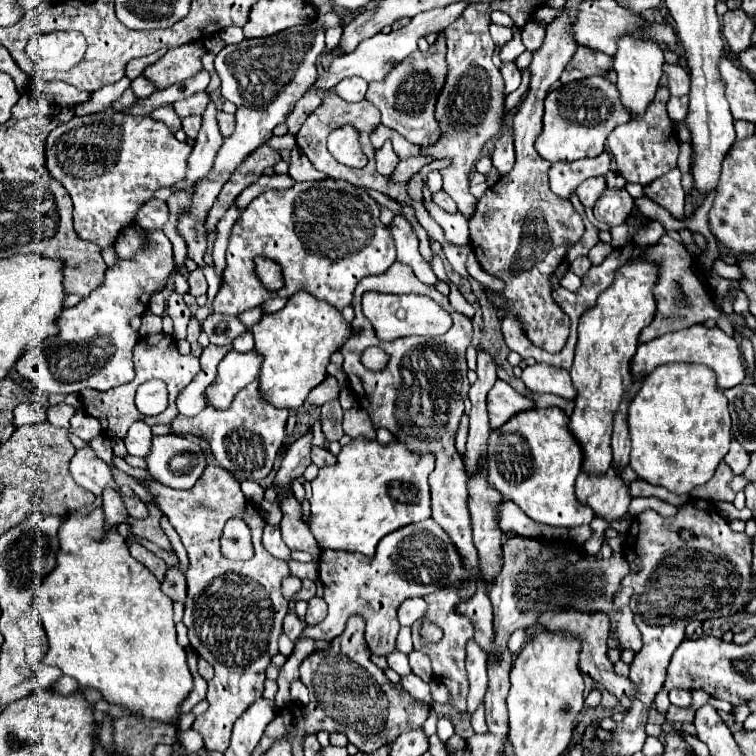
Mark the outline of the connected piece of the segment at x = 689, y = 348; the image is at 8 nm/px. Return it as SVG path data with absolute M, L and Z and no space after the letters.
M703 324L663 334L651 342L639 344L635 356L631 358L631 374L635 380L643 380L651 370L655 370L661 364L669 362L685 362L685 364L703 364L711 368L717 376L717 386L721 390L733 388L743 382L745 378L745 366L741 358L741 350L735 338L729 338L721 328L705 328Z

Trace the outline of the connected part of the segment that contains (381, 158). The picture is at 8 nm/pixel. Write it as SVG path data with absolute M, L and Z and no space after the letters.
M387 142L383 148L375 150L375 162L377 162L377 172L383 174L383 176L389 176L389 174L395 170L399 158L397 158L397 154L393 152L393 148L391 148L389 142Z

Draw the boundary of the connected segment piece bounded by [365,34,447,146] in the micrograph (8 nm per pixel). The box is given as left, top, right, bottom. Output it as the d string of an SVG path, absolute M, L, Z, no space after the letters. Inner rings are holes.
M439 34L437 42L431 44L429 52L417 50L415 54L407 56L403 62L395 66L395 70L391 70L391 76L387 76L383 82L371 82L365 94L365 100L371 102L381 112L381 124L397 130L413 144L421 146L435 144L435 140L441 134L433 118L433 110L435 110L435 98L443 88L443 78L447 76L445 50L447 50L445 38L443 34Z

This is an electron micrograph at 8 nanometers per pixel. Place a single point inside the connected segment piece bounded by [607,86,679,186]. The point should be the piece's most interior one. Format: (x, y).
(645, 149)

